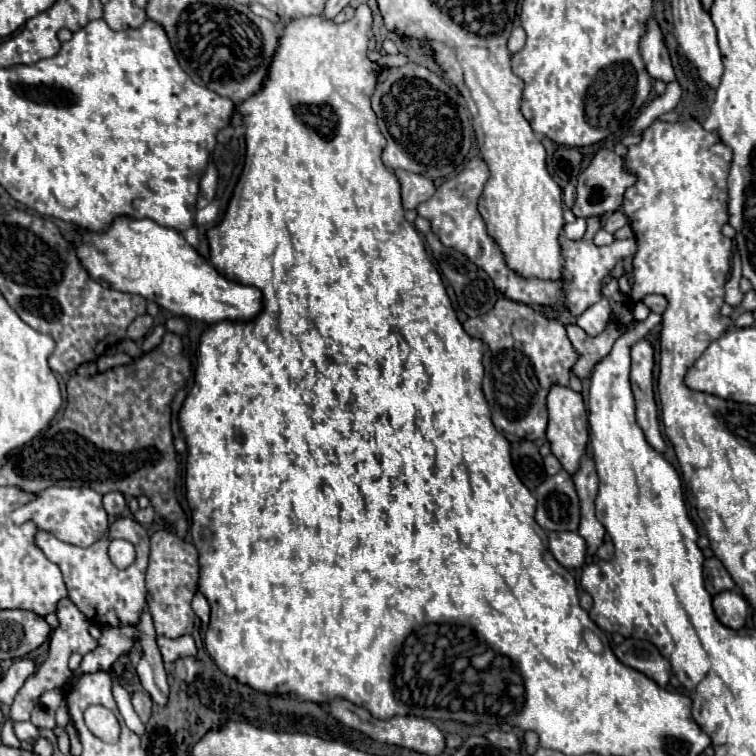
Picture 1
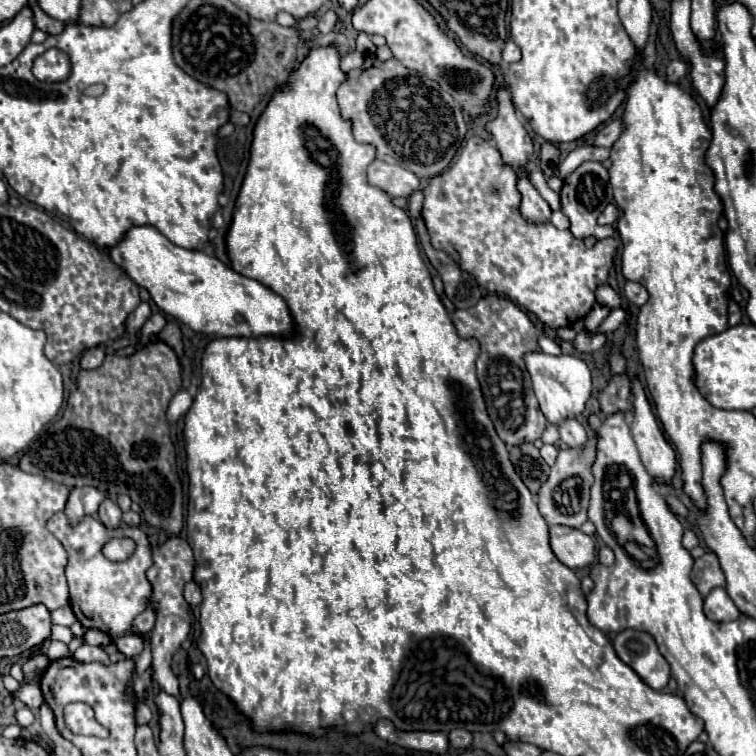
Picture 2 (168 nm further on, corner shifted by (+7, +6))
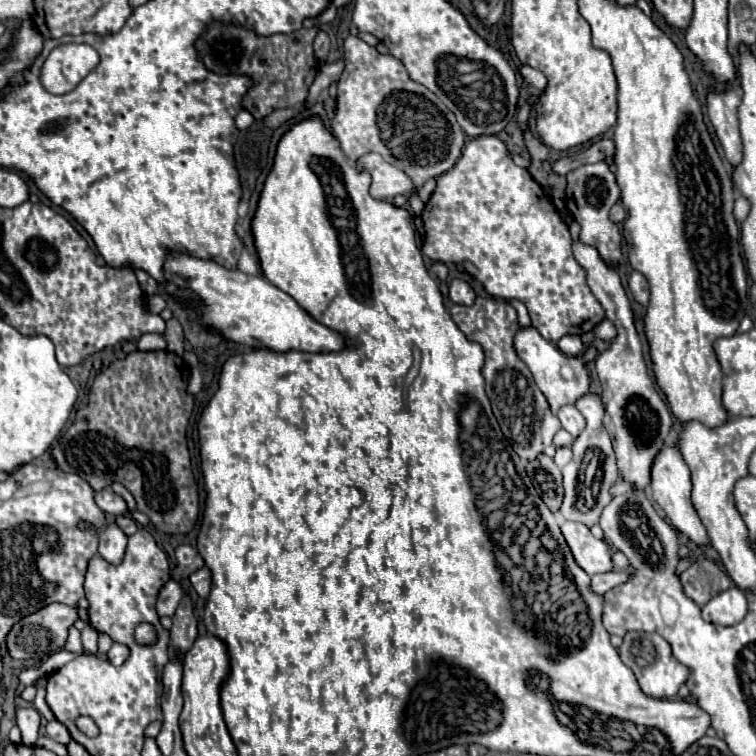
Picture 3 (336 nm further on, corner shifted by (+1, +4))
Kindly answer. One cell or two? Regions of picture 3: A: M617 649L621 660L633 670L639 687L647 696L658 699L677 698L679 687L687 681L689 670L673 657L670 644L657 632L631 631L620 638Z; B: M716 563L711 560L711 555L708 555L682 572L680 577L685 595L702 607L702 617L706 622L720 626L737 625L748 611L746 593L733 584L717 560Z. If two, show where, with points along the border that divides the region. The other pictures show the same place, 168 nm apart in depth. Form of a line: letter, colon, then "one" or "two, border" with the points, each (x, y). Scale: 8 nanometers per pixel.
A: one
B: two, border (733, 585), (717, 593), (701, 606)

